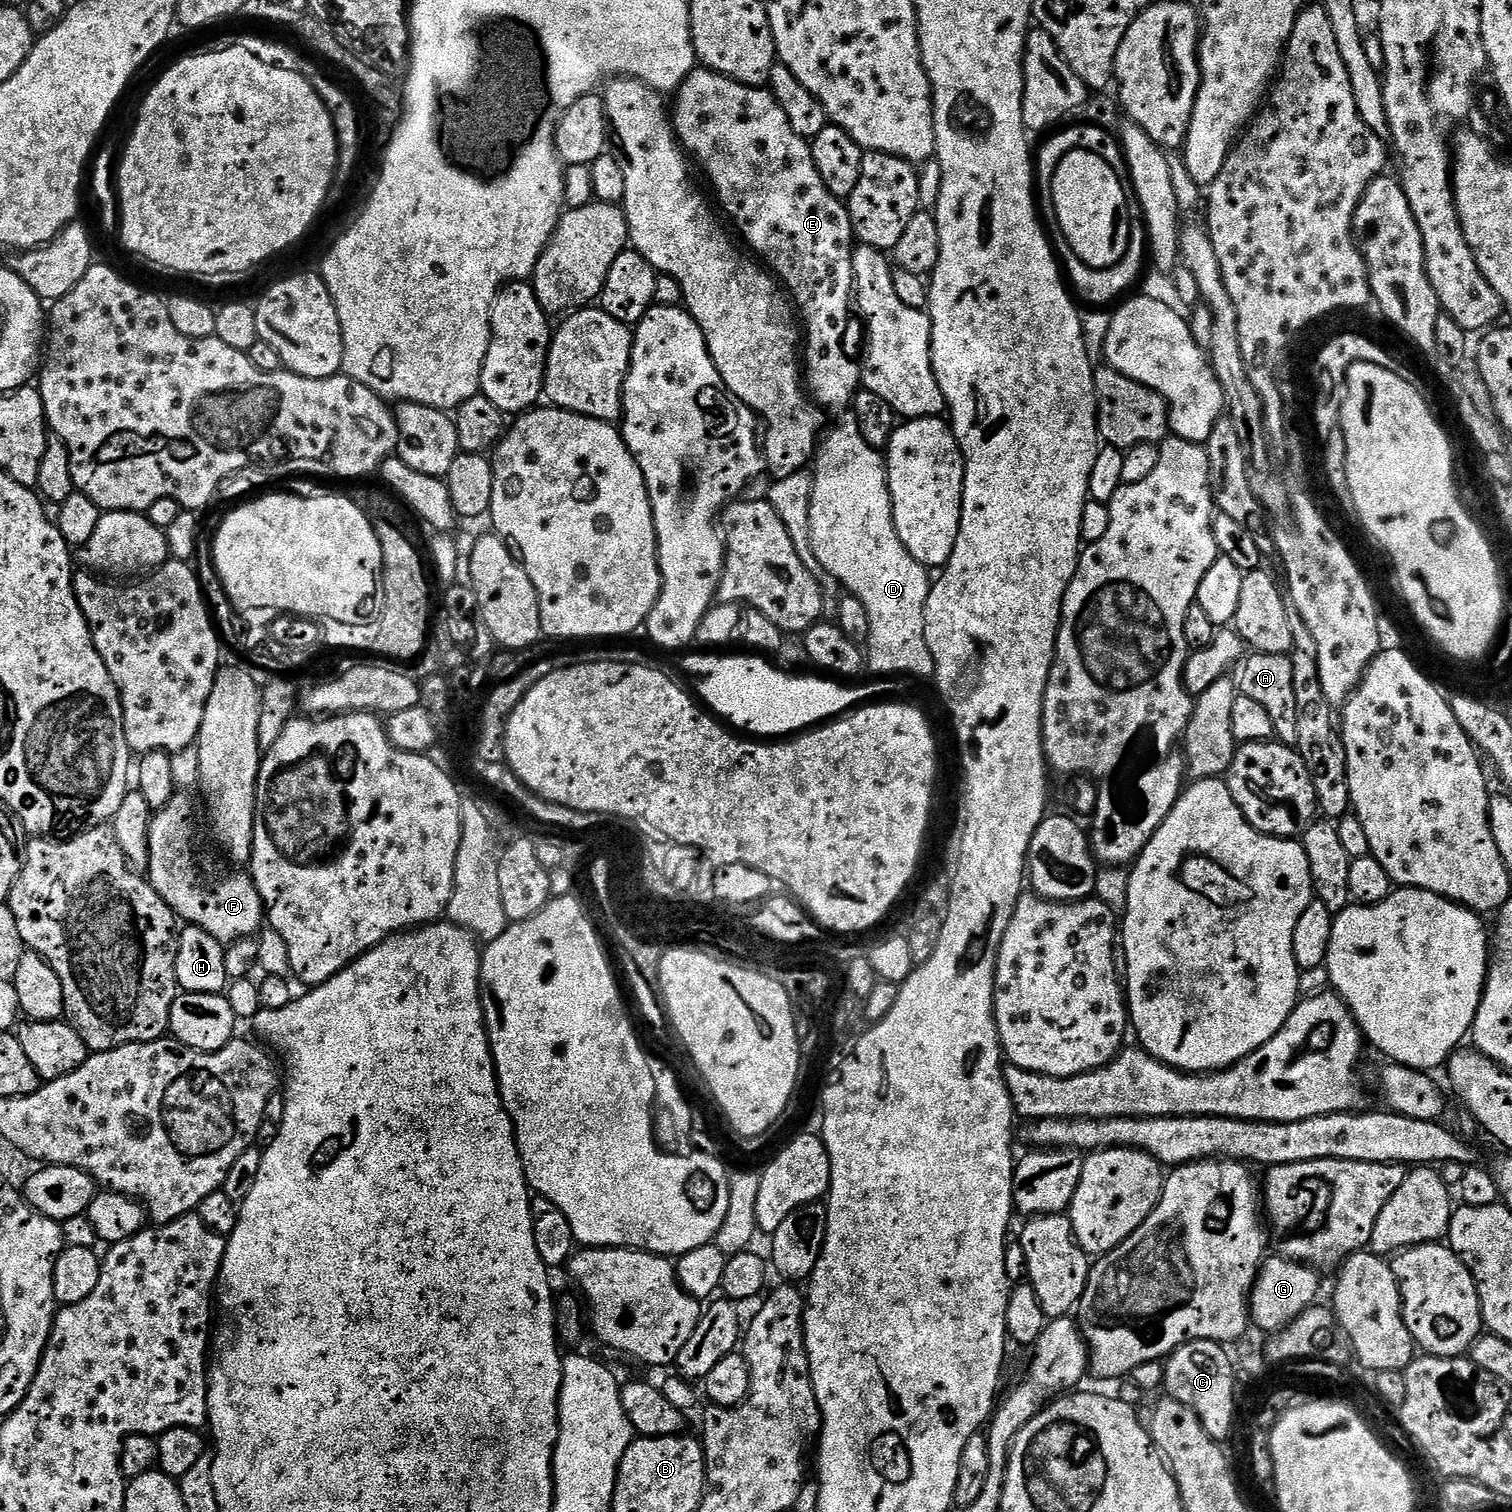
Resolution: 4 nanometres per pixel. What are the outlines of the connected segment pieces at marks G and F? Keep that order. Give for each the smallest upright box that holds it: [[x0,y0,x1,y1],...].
[[1247,1254,1321,1334],[146,794,266,942]]

